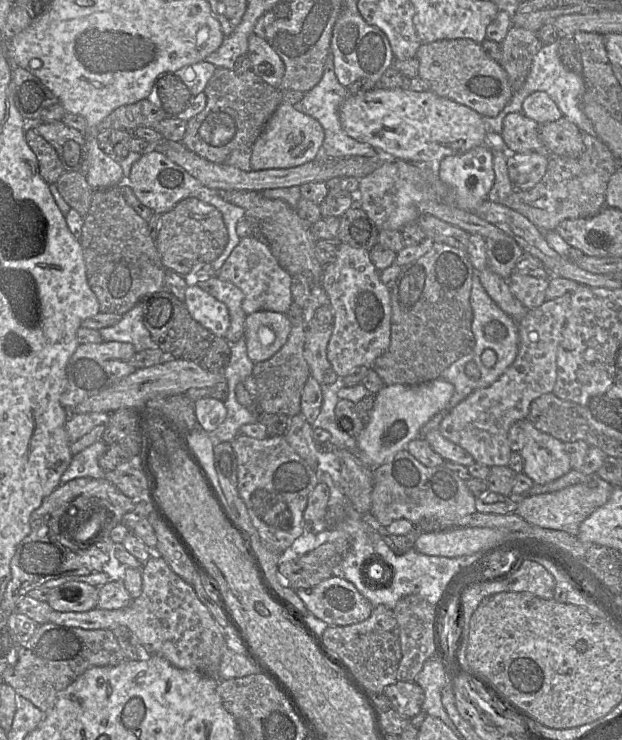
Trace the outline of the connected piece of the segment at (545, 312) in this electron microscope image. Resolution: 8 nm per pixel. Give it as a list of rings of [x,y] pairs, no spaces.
[[[564,294],[529,309],[518,322],[518,353],[514,362],[494,383],[471,392],[442,419],[438,428],[440,433],[469,452],[476,463],[488,467],[508,466],[512,453],[509,428],[527,418],[533,400],[553,391],[557,377],[557,349],[570,300],[570,294]]]

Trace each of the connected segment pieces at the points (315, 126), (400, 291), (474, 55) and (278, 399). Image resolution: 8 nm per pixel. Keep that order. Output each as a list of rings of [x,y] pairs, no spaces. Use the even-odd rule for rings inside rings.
[[[281,102],[253,146],[252,171],[293,168],[316,159],[325,138],[321,124],[313,117]]]
[[[437,242],[425,255],[401,267],[390,290],[390,345],[372,365],[385,385],[418,385],[434,380],[450,364],[473,350],[475,338],[471,329],[473,311],[470,304],[473,274],[474,268],[467,252]]]
[[[445,39],[427,43],[418,48],[415,57],[419,62],[418,76],[429,83],[431,91],[473,109],[482,117],[497,116],[509,103],[513,95],[507,74],[500,63],[491,59],[484,52],[480,43],[473,40]]]
[[[293,301],[286,315],[291,323],[286,343],[268,360],[254,363],[252,375],[257,384],[260,411],[292,417],[301,413],[301,394],[311,374],[304,358],[305,332],[302,308]]]

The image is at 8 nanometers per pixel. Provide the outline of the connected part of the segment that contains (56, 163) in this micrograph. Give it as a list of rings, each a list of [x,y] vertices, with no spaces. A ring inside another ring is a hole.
[[[33,129],[25,132],[25,140],[36,155],[40,176],[47,184],[56,183],[64,169],[55,149]]]

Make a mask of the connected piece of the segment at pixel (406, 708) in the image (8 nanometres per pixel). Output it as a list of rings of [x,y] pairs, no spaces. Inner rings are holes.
[[[397,681],[384,688],[392,709],[406,719],[412,719],[422,711],[425,700],[423,689],[414,682]]]

